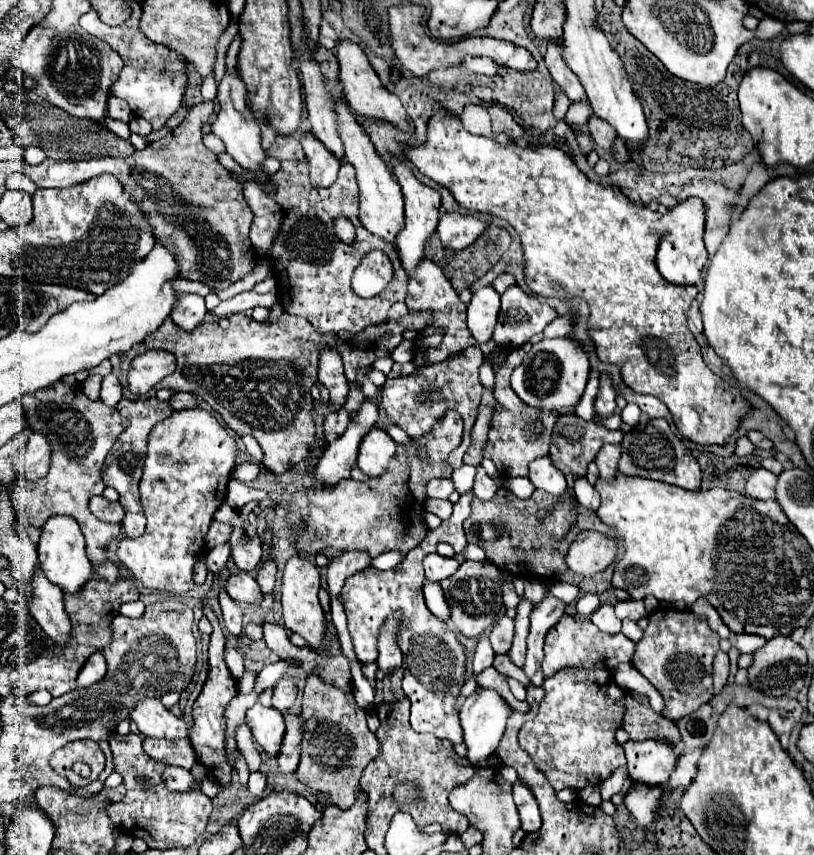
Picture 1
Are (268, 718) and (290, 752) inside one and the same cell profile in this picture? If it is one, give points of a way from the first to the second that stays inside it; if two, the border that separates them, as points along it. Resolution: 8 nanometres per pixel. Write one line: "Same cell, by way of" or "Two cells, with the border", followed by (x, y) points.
Two cells, with the border (275, 757), (280, 753), (281, 743), (284, 737), (285, 714)

